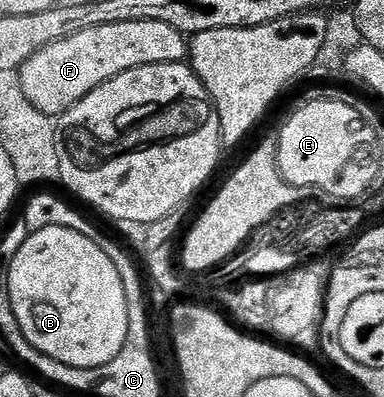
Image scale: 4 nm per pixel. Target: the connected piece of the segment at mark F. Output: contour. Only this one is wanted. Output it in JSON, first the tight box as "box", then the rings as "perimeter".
{"box":[20,21,188,117],"perimeter":[[[124,21],[123,23],[103,23],[92,27],[84,27],[75,30],[64,39],[57,39],[49,43],[43,51],[38,51],[20,68],[22,88],[44,114],[57,117],[63,115],[72,105],[76,105],[85,95],[92,93],[102,83],[106,83],[112,77],[124,73],[128,69],[136,69],[153,63],[180,63],[187,58],[188,39],[181,35],[172,25],[164,25],[164,21]]]}

